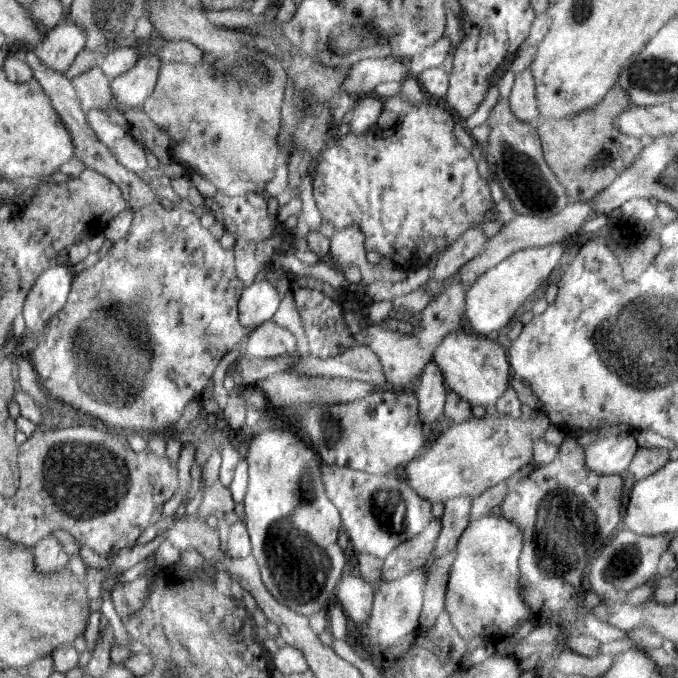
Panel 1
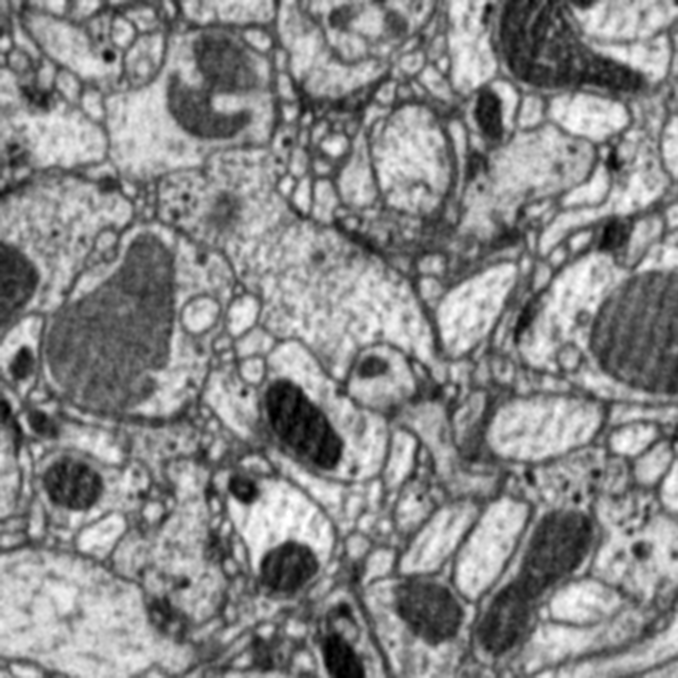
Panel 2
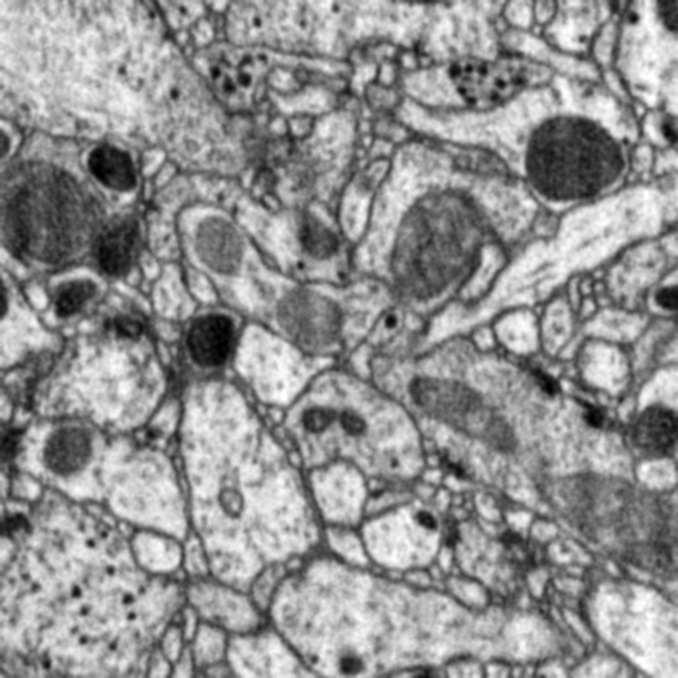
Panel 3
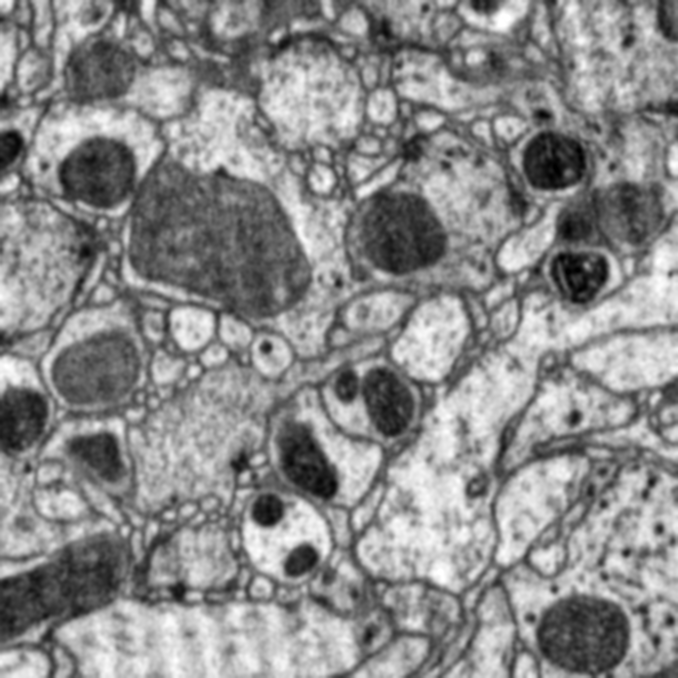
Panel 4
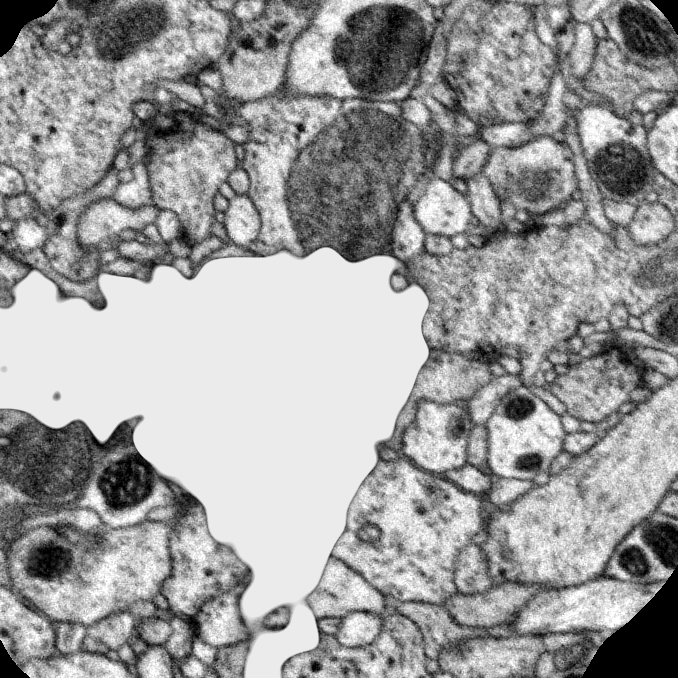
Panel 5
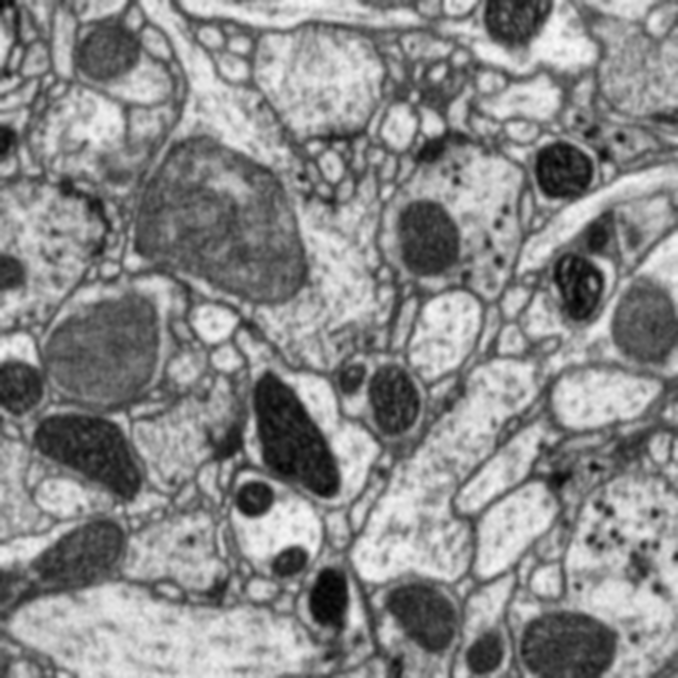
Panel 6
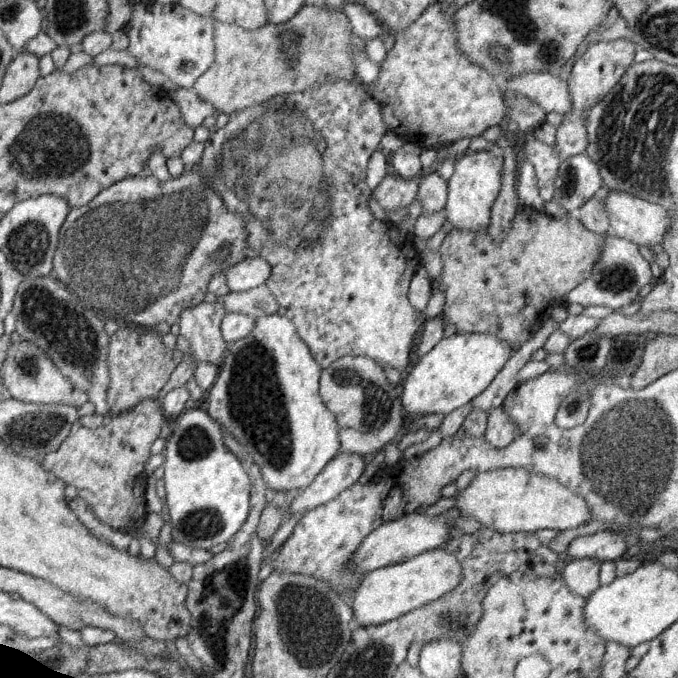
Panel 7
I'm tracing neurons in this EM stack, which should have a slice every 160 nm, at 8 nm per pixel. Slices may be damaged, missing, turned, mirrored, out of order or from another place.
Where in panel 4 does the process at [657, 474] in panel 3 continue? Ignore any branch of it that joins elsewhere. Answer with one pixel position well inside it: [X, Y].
[59, 503]

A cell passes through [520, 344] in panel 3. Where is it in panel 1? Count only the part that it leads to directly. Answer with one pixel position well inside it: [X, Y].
[260, 302]

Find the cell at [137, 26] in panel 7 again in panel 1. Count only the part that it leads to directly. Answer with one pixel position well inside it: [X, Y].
[13, 124]

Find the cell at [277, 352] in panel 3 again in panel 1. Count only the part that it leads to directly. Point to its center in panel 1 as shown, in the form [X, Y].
[490, 304]

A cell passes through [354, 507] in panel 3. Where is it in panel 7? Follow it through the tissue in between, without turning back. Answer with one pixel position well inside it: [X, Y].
[266, 394]

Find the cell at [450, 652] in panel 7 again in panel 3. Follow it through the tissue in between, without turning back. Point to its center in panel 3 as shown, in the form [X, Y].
[154, 554]

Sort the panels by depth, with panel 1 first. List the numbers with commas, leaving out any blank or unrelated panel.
1, 2, 7, 6, 4, 5, 3

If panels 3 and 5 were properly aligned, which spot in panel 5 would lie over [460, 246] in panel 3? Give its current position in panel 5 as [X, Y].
[360, 187]

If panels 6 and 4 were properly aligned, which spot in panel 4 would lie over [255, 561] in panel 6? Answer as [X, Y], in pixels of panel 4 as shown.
[266, 565]

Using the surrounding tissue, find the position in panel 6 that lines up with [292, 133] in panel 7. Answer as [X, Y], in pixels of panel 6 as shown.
[213, 169]

